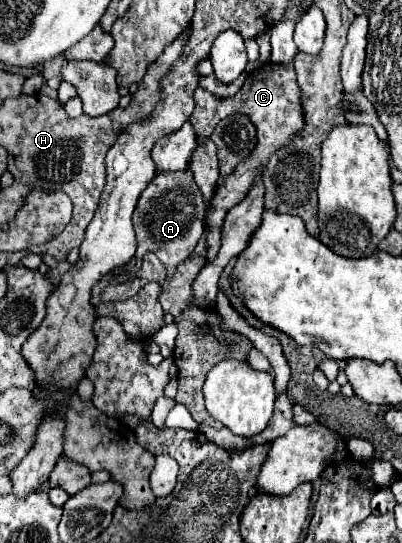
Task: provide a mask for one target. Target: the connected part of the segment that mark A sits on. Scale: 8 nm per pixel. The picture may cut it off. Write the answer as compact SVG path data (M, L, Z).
M176 171L176 173L160 173L156 175L150 185L142 191L138 205L132 215L132 223L136 229L136 257L144 257L146 251L154 251L156 257L164 263L168 279L174 275L178 263L186 261L200 237L204 235L204 215L206 215L206 201L194 183L192 171Z

